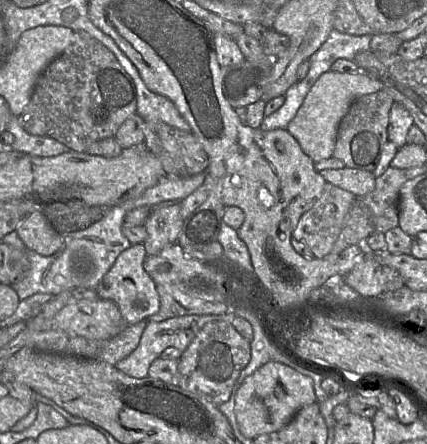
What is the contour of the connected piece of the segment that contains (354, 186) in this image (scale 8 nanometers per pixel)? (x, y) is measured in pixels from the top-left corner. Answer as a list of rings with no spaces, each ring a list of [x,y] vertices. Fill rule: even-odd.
[[[344,167],[341,169],[324,169],[318,172],[327,183],[353,193],[361,198],[375,188],[373,172]]]

